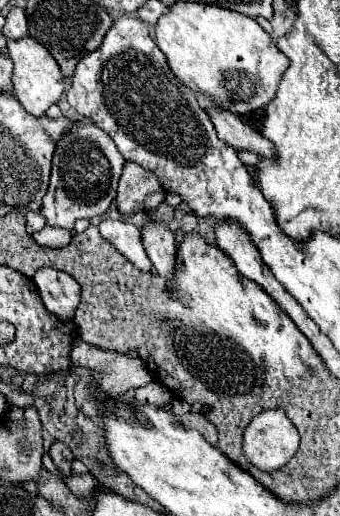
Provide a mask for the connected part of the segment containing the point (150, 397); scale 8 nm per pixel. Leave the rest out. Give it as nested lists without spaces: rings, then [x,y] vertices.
[[[151,381],[149,385],[135,389],[135,401],[141,405],[159,405],[159,407],[167,405],[169,407],[171,399],[173,399],[171,391],[159,381]]]

